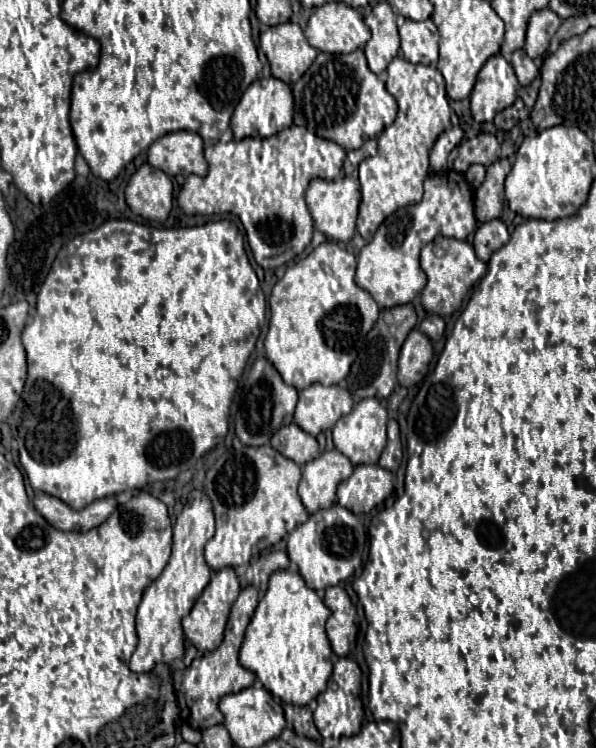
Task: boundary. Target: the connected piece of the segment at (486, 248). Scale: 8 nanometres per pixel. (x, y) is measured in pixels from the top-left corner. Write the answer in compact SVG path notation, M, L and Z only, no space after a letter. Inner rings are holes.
M502 219L486 221L478 227L474 237L474 251L482 261L488 261L494 251L498 251L502 245L506 245L510 239L508 227Z

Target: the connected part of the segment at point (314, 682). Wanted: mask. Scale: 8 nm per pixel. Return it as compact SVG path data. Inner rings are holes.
M276 571L270 577L268 591L260 599L256 613L246 629L244 645L240 649L240 665L256 673L264 689L270 691L280 701L298 705L298 707L308 705L312 699L318 697L318 693L324 691L324 685L328 683L328 677L332 675L332 647L324 629L328 617L330 617L330 609L322 603L316 591L304 585L304 579L296 571Z

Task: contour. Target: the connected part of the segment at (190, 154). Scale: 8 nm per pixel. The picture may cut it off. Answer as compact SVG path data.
M174 131L156 139L148 149L148 163L164 169L168 175L200 175L208 173L202 137L190 131Z

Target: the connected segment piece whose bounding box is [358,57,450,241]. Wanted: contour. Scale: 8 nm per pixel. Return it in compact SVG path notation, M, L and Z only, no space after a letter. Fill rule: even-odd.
M394 57L386 69L386 89L398 101L394 123L378 135L378 153L360 163L362 201L358 213L358 233L370 241L380 223L396 209L418 203L424 195L424 179L430 171L428 153L438 135L450 127L450 105L444 77L428 65L412 65L404 57Z

